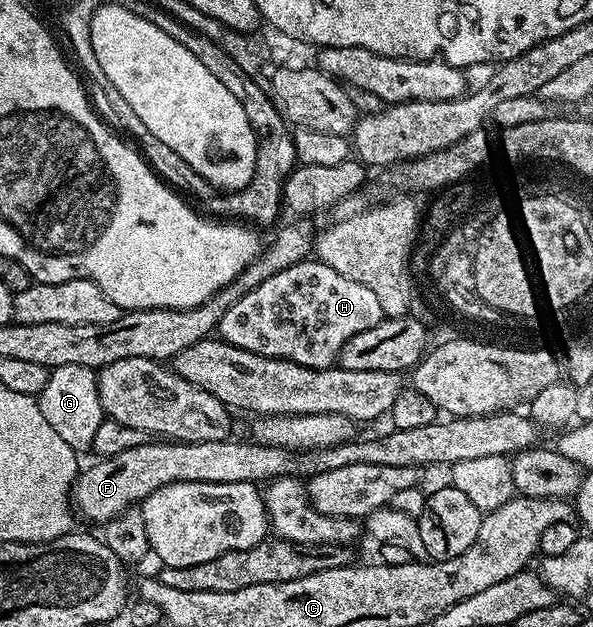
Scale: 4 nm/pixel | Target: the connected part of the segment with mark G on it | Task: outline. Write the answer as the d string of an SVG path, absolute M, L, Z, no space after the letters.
M79 364L50 369L48 382L44 382L44 390L38 393L36 399L48 426L52 426L52 430L56 430L56 434L60 434L74 452L85 454L93 449L96 429L104 419L95 369Z

